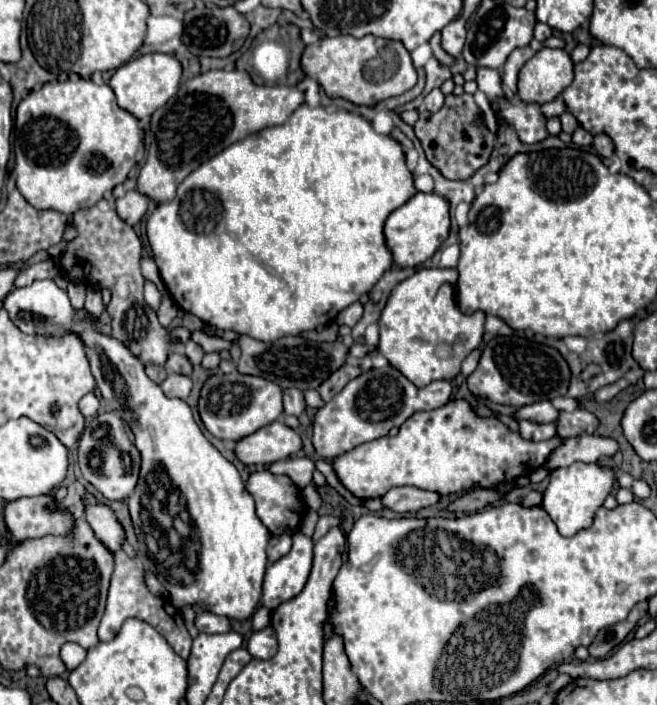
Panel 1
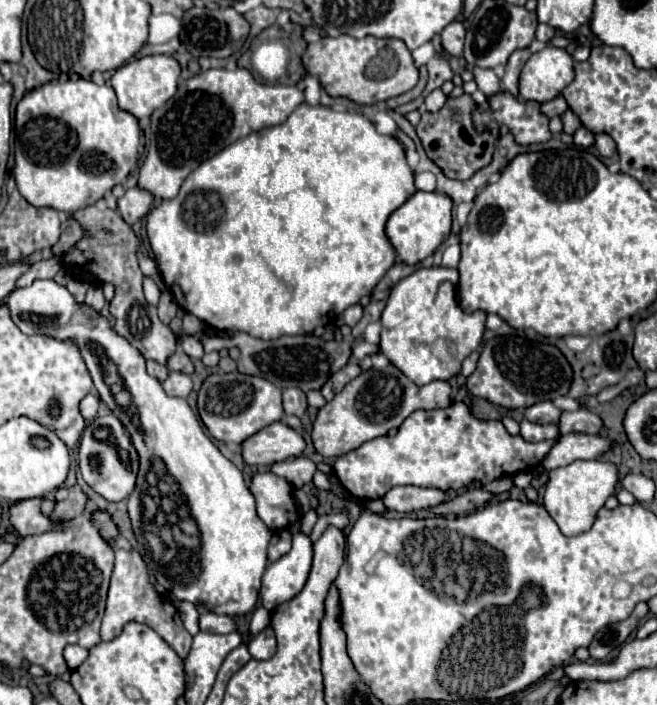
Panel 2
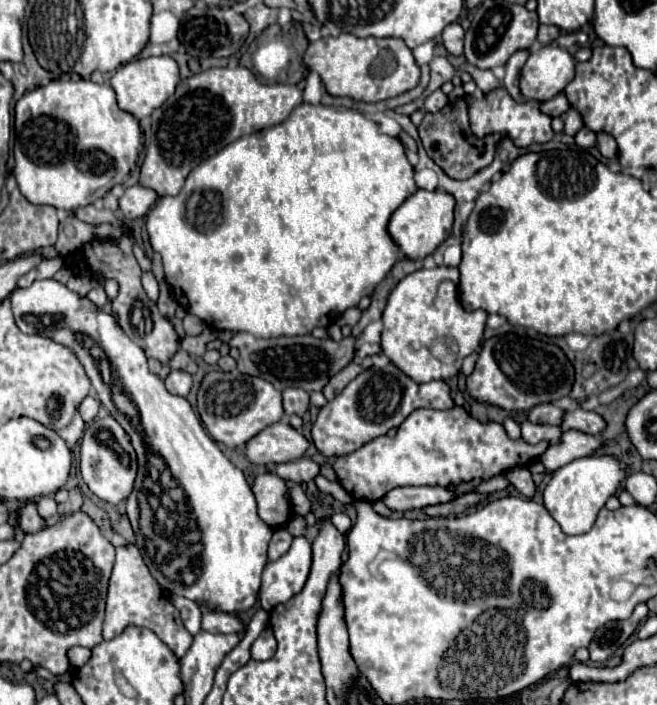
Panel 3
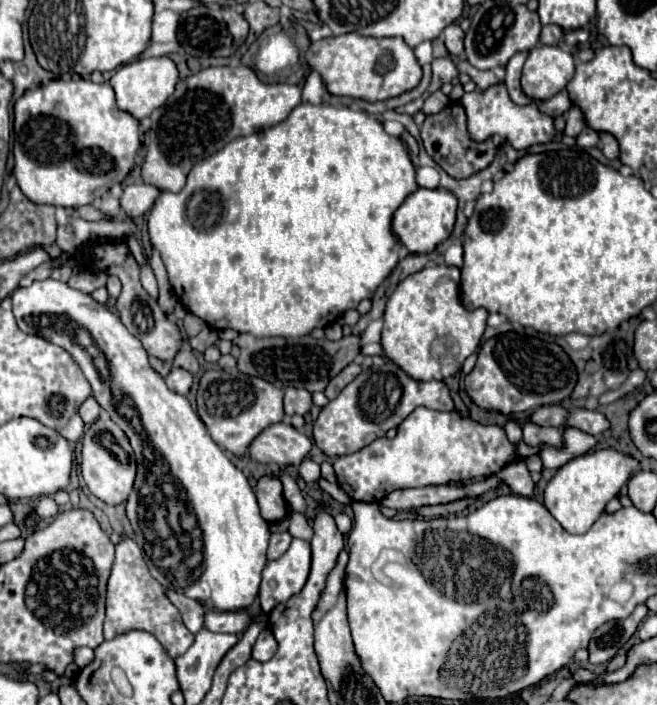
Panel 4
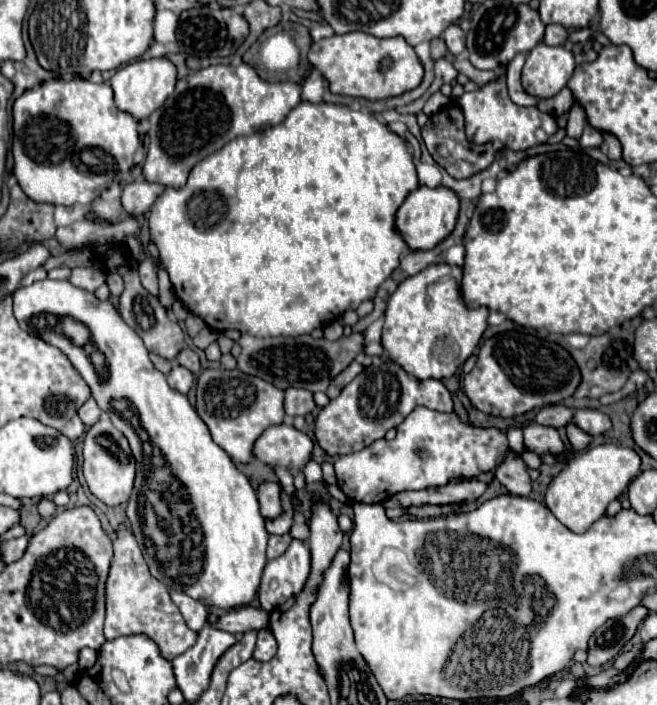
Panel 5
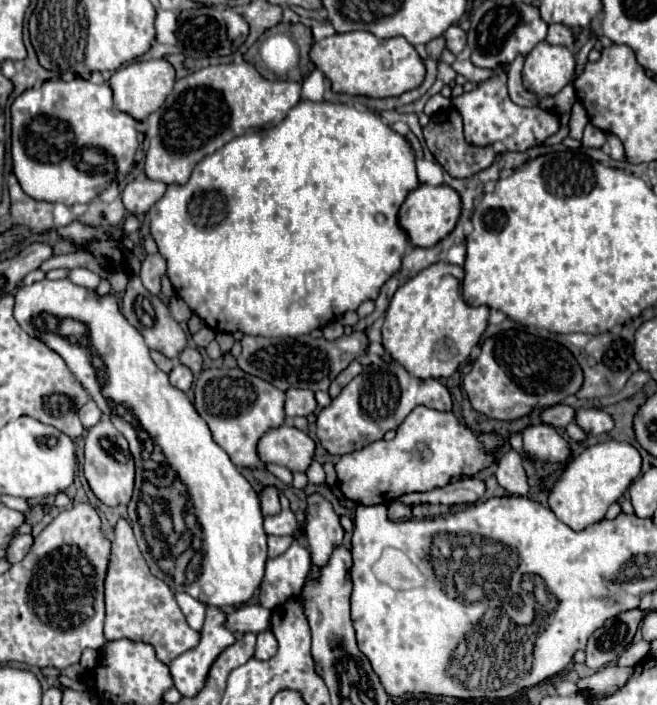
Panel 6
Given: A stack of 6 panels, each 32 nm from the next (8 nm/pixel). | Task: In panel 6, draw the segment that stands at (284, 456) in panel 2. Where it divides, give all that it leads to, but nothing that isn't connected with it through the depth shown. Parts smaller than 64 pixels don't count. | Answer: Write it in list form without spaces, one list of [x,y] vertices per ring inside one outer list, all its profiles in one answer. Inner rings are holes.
[[[280,426],[266,432],[258,444],[258,454],[264,462],[280,464],[290,472],[306,472],[314,460],[316,442],[302,430]]]

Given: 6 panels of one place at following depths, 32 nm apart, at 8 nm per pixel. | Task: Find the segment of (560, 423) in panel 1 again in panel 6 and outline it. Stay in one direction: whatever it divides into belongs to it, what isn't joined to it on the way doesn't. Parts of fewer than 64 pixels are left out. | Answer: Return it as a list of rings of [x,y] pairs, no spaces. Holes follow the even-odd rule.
[[[590,408],[590,410],[578,410],[576,412],[576,424],[586,432],[586,434],[606,434],[614,428],[614,420],[608,412],[600,408]]]

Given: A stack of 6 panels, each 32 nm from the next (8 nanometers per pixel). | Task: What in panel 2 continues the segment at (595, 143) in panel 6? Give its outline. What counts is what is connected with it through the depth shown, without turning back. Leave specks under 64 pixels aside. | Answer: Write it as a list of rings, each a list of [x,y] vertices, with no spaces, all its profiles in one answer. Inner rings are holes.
[[[580,128],[580,130],[574,134],[574,142],[576,142],[578,146],[582,146],[582,148],[588,148],[588,146],[594,144],[594,134],[592,134],[590,130],[586,130],[586,128]]]

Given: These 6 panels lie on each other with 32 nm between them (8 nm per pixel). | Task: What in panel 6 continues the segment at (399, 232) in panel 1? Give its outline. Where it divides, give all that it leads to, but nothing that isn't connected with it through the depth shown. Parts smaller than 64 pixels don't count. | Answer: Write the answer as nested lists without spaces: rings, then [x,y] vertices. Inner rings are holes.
[[[420,184],[416,190],[412,190],[406,196],[400,208],[400,226],[408,232],[414,246],[434,246],[454,230],[460,218],[460,210],[462,210],[462,202],[454,188],[446,184],[440,184],[440,186]]]

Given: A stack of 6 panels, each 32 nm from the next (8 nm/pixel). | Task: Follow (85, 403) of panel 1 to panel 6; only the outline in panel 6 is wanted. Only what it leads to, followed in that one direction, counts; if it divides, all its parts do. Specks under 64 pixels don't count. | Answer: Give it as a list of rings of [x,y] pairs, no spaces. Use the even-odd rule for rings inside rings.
[[[88,400],[88,402],[80,408],[78,414],[80,414],[80,422],[82,422],[84,430],[90,430],[92,426],[96,426],[96,424],[100,422],[100,416],[102,416],[102,412],[100,412],[100,408],[96,406],[94,400]]]

